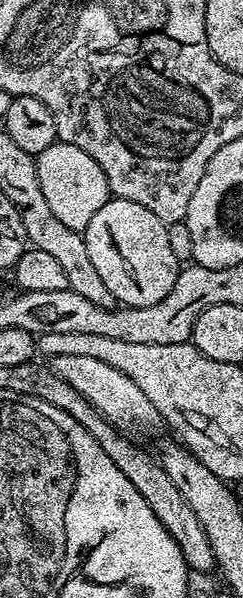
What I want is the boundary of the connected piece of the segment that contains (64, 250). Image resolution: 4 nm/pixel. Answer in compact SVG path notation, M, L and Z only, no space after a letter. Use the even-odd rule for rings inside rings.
M18 151L18 183L20 183L20 205L18 214L22 217L23 226L28 236L28 245L33 249L46 251L60 266L66 275L68 288L78 295L90 299L90 303L111 306L113 304L110 291L106 291L106 283L102 283L94 262L90 259L90 251L86 251L83 232L66 227L54 216L54 211L46 204L46 195L42 195L42 183L38 183L38 171L30 169L29 159L33 154Z

